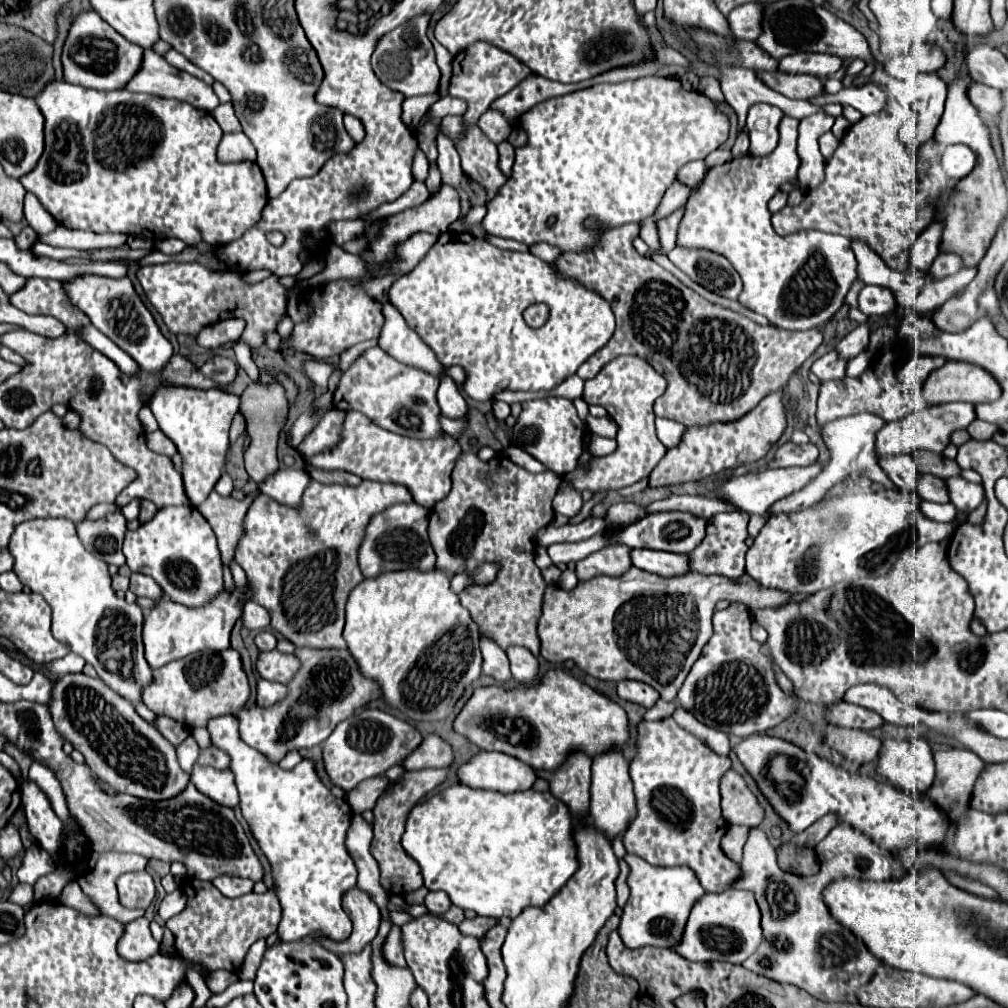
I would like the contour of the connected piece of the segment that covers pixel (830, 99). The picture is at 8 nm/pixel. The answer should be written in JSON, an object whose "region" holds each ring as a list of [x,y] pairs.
{"region":[[[868,83],[868,85],[860,85],[860,87],[842,89],[836,95],[822,93],[818,97],[812,97],[810,103],[820,105],[820,107],[828,105],[828,103],[840,103],[840,105],[850,105],[850,107],[858,109],[862,115],[870,115],[870,113],[878,113],[884,109],[886,93],[878,85]]]}

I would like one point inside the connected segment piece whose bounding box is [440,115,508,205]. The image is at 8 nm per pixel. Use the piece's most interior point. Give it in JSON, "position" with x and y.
{"position":[479,155]}

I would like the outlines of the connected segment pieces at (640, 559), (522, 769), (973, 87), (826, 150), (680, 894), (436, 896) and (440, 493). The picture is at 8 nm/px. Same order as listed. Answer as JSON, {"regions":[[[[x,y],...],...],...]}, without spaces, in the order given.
{"regions":[[[[632,549],[630,561],[634,567],[660,575],[660,577],[674,577],[688,573],[688,557],[678,553],[662,553],[652,549]]],[[[494,751],[476,753],[456,771],[456,775],[462,785],[502,793],[526,791],[536,781],[536,773],[530,769],[530,765],[520,763],[516,757]]],[[[972,81],[968,85],[968,99],[972,101],[972,105],[978,111],[984,111],[992,117],[998,117],[1000,109],[1002,109],[1002,99],[998,89],[992,89],[988,85],[980,85],[978,81]]],[[[824,133],[822,137],[818,137],[818,145],[820,145],[820,153],[824,155],[824,159],[828,159],[838,147],[838,139],[832,133]]],[[[626,855],[626,863],[630,865],[630,899],[622,909],[618,925],[620,939],[630,949],[638,949],[644,945],[672,949],[682,937],[682,929],[694,901],[698,901],[706,891],[694,877],[694,871],[686,867],[654,867],[638,855]]],[[[428,893],[426,895],[426,899],[424,899],[424,905],[426,905],[426,909],[430,911],[430,913],[434,913],[434,915],[442,915],[442,913],[446,913],[448,909],[450,909],[450,899],[446,897],[446,893]]],[[[346,413],[344,425],[340,431],[338,445],[326,449],[310,459],[306,459],[306,471],[348,471],[362,479],[372,479],[380,483],[400,483],[410,493],[414,503],[432,509],[450,493],[450,473],[452,473],[452,455],[438,455],[438,441],[414,441],[402,435],[394,435],[386,429],[374,425],[362,413]]]]}

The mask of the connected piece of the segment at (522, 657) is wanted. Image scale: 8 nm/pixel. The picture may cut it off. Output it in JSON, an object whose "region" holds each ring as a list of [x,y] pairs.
{"region":[[[510,645],[506,649],[508,661],[510,661],[510,671],[512,677],[522,681],[522,683],[530,683],[536,679],[538,675],[538,659],[526,649],[526,647],[518,647],[518,645]]]}

